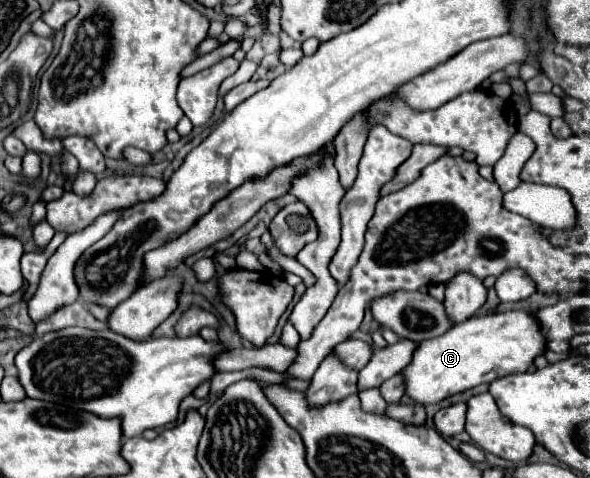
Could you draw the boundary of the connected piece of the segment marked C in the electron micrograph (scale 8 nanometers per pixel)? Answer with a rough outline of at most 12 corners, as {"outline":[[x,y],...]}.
{"outline":[[532,312],[472,316],[416,346],[404,394],[428,406],[526,372]]}

